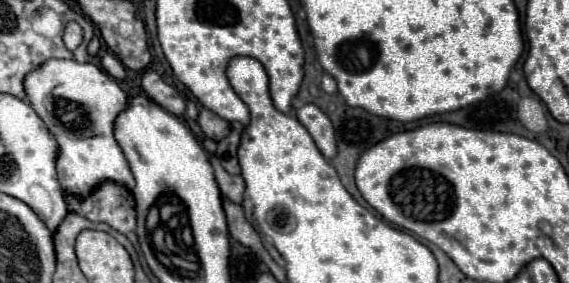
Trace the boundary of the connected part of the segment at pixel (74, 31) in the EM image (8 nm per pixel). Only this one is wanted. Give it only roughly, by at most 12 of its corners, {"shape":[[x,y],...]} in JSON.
{"shape":[[68,22],[64,42],[74,50],[82,42],[82,28]]}

